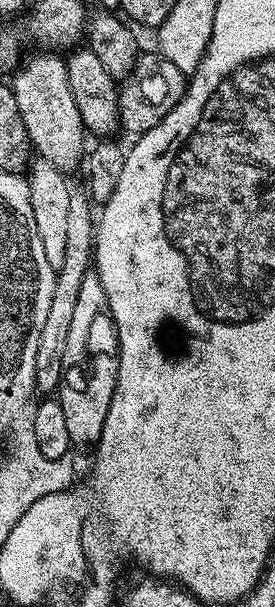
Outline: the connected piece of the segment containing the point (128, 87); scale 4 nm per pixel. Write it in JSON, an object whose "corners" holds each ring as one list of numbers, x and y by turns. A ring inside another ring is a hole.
{"corners":[[141,51,132,67,132,73,124,77,118,88,116,101,118,102,118,114,120,115,120,128,123,131,139,134,158,126,174,106,184,96,188,89,189,77,174,62,170,62,166,57,161,56,159,51]]}

